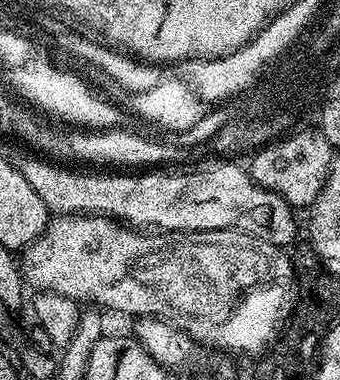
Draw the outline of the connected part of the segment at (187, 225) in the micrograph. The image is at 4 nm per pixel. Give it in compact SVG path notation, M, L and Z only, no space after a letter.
M27 154L23 161L17 164L20 174L25 178L25 182L29 182L29 186L33 186L33 190L37 190L37 194L41 194L41 202L45 202L48 213L55 216L74 216L76 214L86 214L88 216L110 216L112 220L120 221L136 230L158 230L160 232L200 232L201 230L225 230L226 228L239 228L242 232L253 234L262 240L268 240L270 244L287 246L287 243L295 236L295 216L296 209L290 204L286 204L277 194L273 194L269 190L265 190L260 184L255 183L255 179L246 167L243 168L239 164L215 164L211 168L211 172L207 168L203 168L200 172L159 172L163 170L143 170L138 174L115 174L119 176L90 176L87 172L74 172L74 167L60 166L58 163L52 162L47 158L40 158L35 154Z

